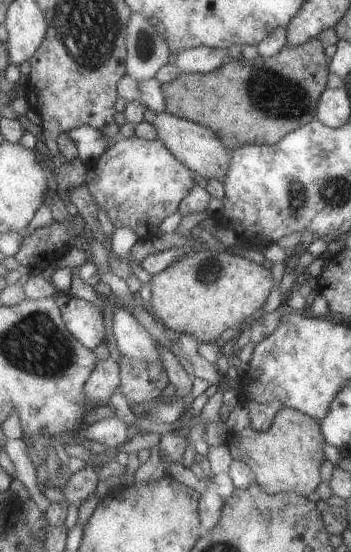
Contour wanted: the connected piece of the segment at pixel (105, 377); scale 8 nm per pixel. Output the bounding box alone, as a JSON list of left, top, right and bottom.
[84,357,120,417]

